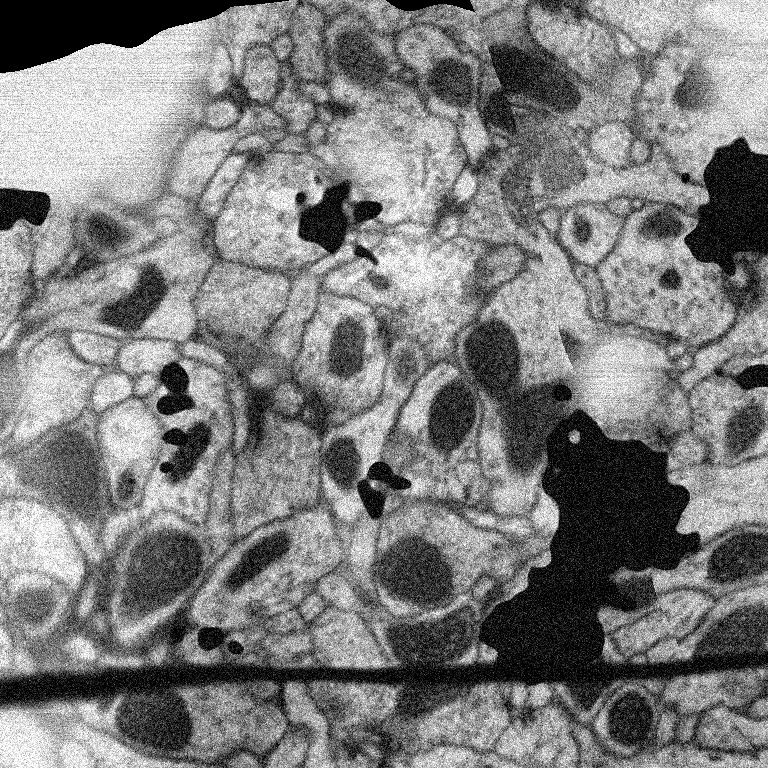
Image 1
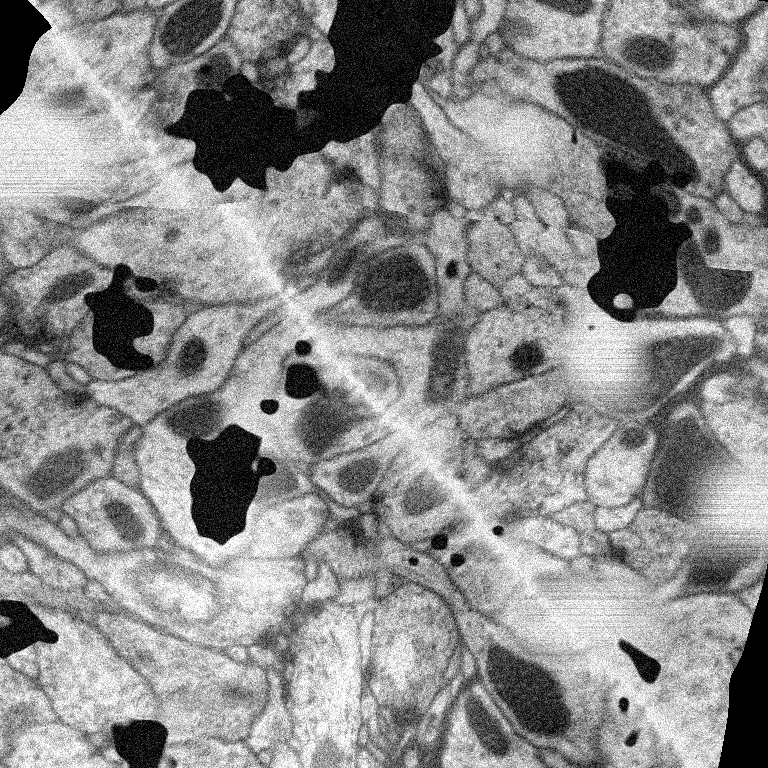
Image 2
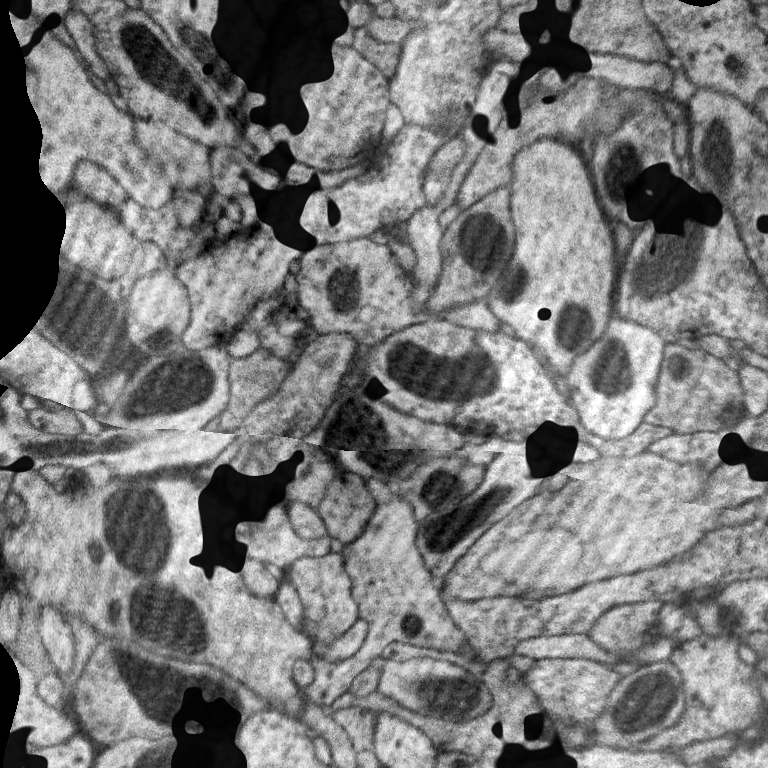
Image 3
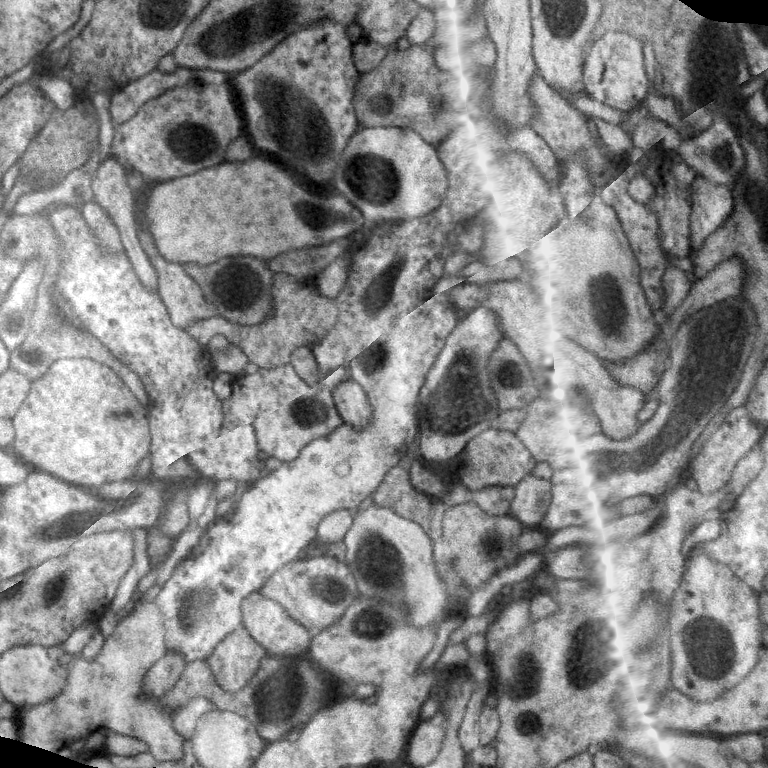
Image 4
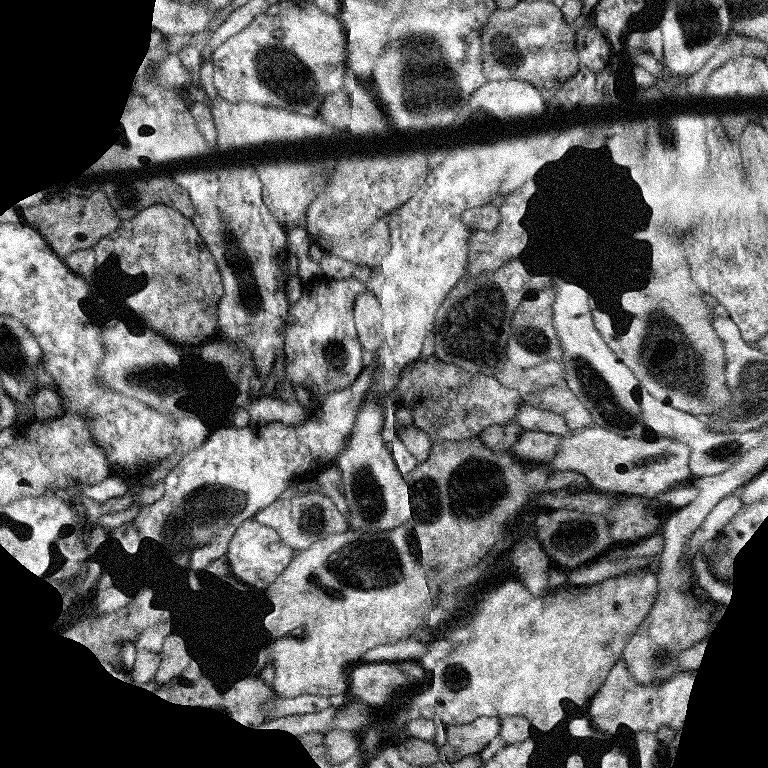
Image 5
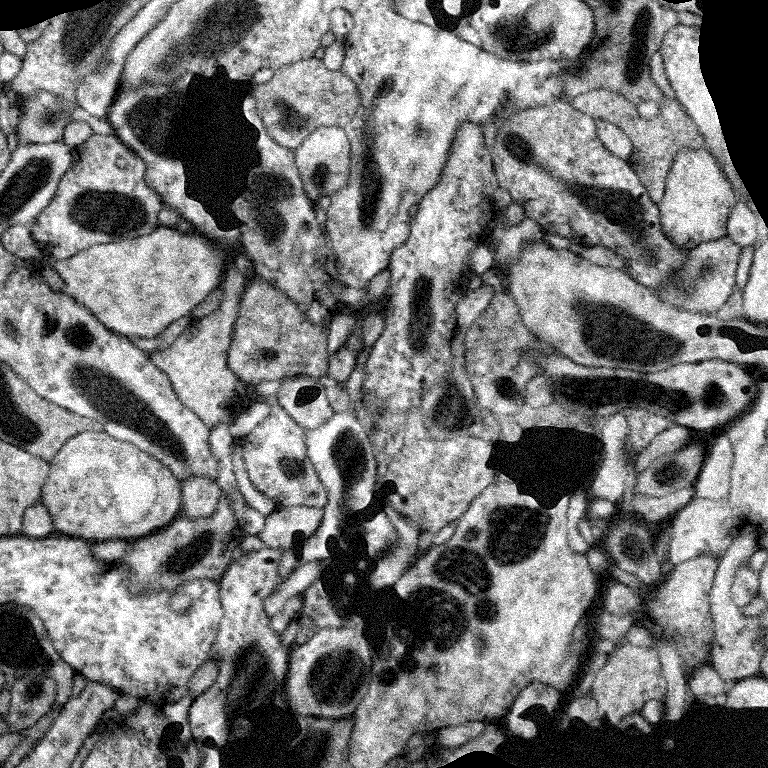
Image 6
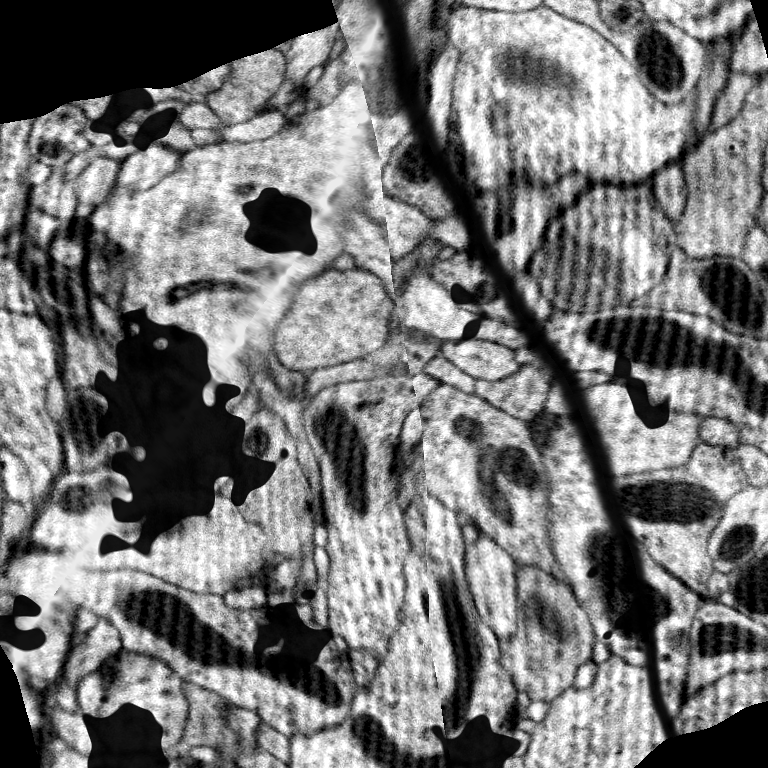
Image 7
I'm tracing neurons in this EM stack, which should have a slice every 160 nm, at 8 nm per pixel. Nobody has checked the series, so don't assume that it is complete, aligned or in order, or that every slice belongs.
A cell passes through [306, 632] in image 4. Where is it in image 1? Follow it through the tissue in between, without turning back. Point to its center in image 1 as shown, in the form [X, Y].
[115, 386]

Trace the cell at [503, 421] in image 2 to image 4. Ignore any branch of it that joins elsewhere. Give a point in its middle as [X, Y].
[396, 490]

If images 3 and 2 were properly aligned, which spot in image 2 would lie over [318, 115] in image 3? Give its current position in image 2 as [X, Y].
[413, 651]

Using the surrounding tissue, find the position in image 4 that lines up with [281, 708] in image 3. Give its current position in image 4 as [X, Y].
[679, 541]

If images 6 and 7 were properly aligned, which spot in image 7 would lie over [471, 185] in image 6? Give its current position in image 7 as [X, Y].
[372, 650]

